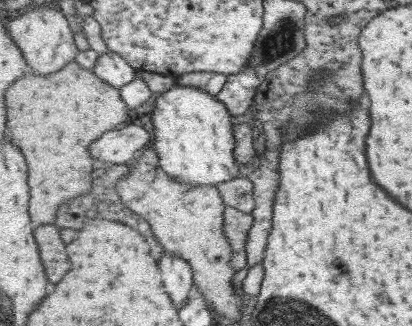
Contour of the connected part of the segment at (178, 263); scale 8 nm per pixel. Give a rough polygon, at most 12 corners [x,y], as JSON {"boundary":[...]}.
{"boundary":[[171,252],[161,258],[165,286],[179,308],[195,288],[193,268]]}

